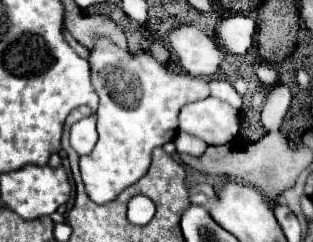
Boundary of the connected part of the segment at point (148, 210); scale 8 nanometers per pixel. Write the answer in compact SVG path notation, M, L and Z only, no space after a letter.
M136 195L134 199L128 201L128 221L136 225L146 225L156 213L156 207L150 197L146 195Z

